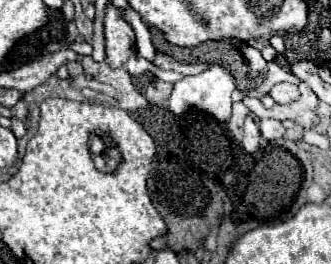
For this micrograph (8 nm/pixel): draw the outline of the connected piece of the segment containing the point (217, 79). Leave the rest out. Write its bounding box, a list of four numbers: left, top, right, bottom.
[169,64,235,122]

